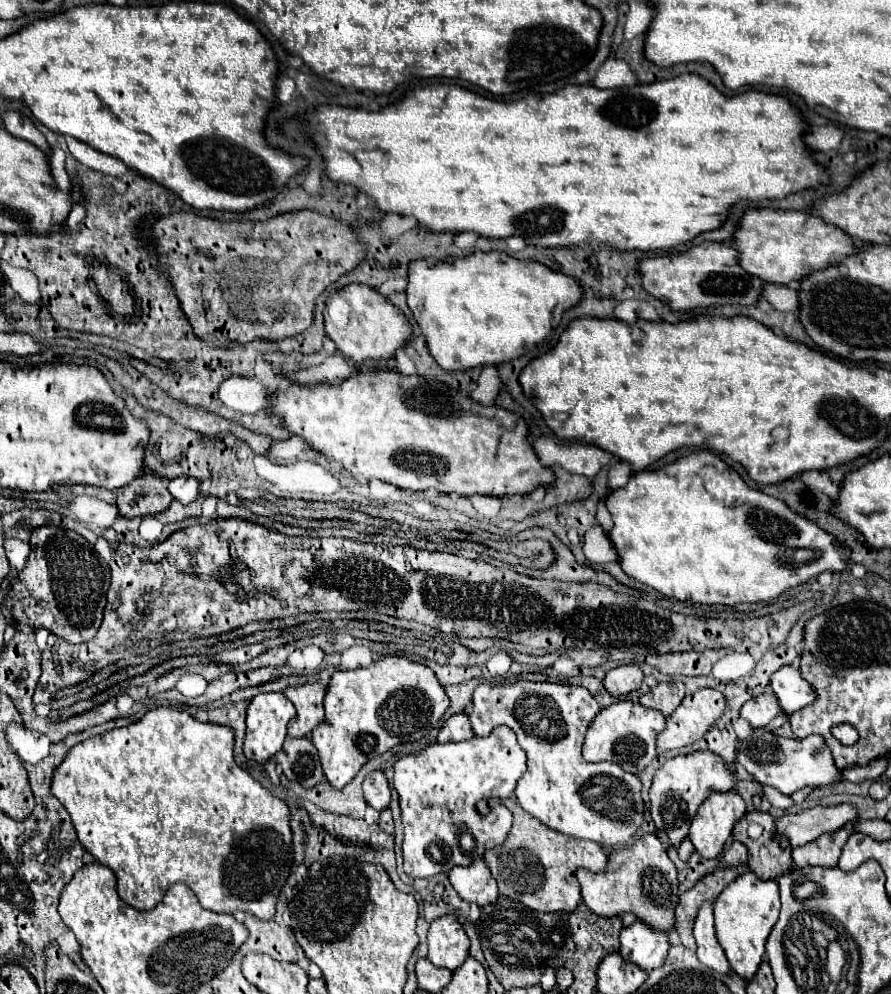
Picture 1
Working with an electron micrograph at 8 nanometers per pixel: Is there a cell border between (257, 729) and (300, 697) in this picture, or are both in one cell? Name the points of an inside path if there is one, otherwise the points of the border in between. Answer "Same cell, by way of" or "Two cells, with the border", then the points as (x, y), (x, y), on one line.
Two cells, with the border (284, 693), (286, 698), (296, 707), (296, 717), (294, 721), (289, 723), (287, 737)

